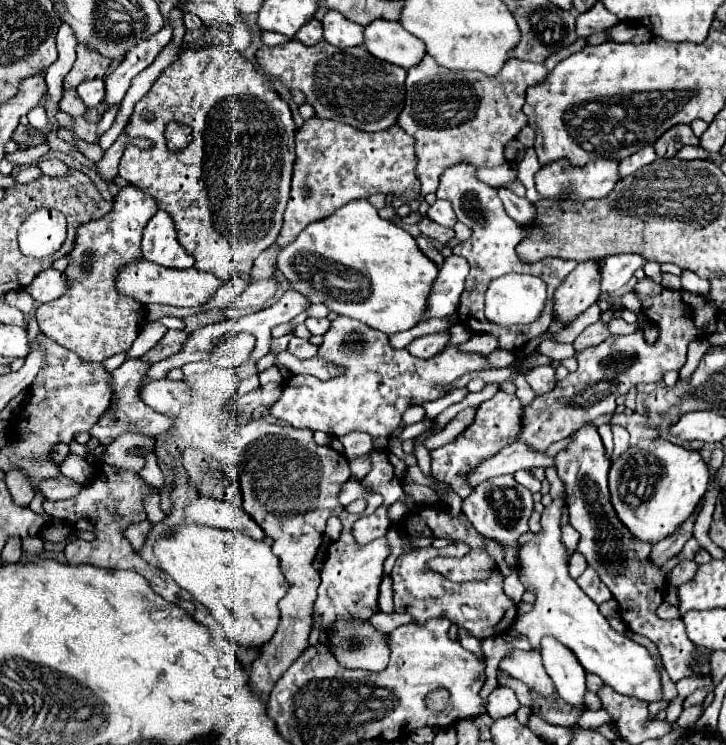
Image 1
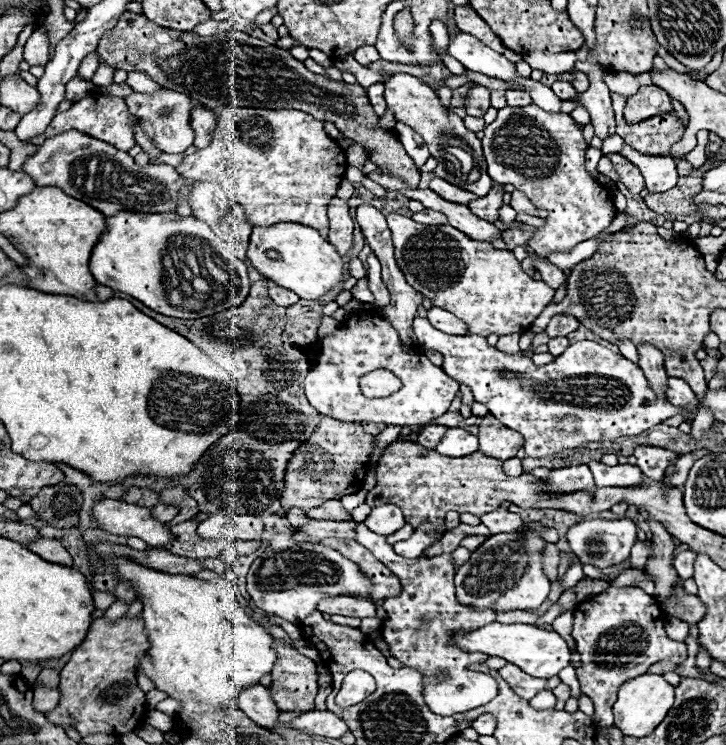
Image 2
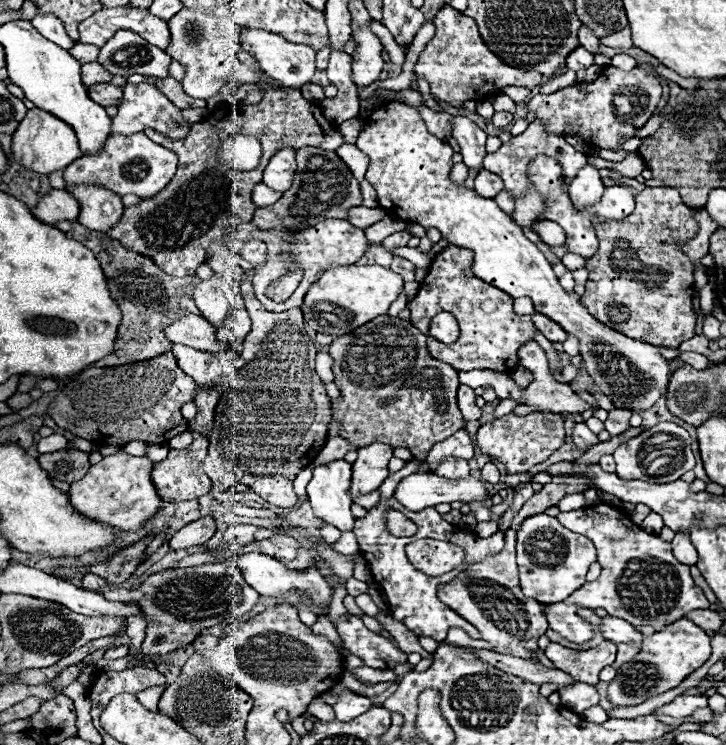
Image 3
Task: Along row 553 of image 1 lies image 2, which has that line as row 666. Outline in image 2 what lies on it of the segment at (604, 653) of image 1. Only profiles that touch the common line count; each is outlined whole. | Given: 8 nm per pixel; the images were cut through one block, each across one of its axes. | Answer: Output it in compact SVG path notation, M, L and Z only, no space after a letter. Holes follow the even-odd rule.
M492 622L492 624L486 624L476 630L468 630L468 632L458 630L452 634L452 644L454 644L454 648L460 648L466 652L482 652L482 654L490 654L490 656L500 656L500 658L508 660L510 664L520 666L530 676L546 678L546 680L552 676L558 676L558 672L570 664L570 650L568 650L564 638L560 638L560 634L556 634L554 630L536 628L532 624Z

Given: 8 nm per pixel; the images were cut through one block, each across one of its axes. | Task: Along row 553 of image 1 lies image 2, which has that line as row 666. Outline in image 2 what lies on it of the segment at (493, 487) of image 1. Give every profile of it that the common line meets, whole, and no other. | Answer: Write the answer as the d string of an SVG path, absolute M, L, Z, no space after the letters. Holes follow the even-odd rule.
M506 664L506 666L500 668L498 672L500 672L500 676L510 684L510 688L512 688L518 696L522 696L522 698L526 698L526 700L534 698L534 696L536 696L540 690L544 690L544 686L546 686L546 680L538 680L538 678L522 672L522 670L520 670L518 666L514 666L514 664Z

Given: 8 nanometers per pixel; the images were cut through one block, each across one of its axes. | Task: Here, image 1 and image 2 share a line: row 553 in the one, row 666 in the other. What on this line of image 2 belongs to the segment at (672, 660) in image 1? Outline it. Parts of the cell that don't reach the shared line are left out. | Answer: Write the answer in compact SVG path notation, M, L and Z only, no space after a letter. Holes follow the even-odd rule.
M608 588L602 594L596 594L584 602L580 602L574 610L574 624L572 624L572 638L578 644L578 652L582 656L582 666L576 668L576 676L580 682L582 694L592 698L596 708L596 718L600 720L600 726L614 724L612 718L612 704L618 688L634 678L646 672L652 664L670 660L674 664L682 664L686 660L686 644L670 640L664 630L664 612L660 608L658 598L648 596L640 588Z

